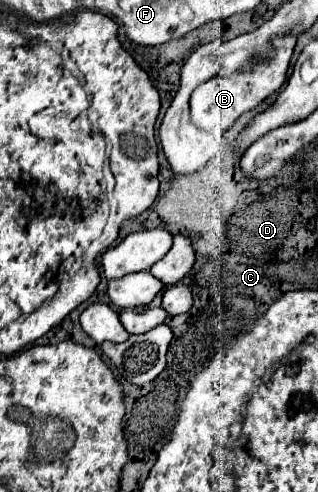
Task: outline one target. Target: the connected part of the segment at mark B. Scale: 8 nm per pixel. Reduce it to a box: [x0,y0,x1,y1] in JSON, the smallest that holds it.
[191,37,295,133]

